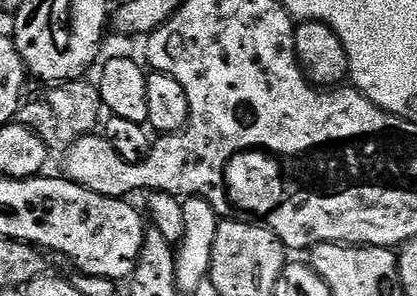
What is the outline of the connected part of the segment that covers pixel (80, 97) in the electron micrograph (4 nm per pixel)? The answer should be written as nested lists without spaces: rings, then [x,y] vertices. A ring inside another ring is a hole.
[[[87,78],[71,79],[69,83],[41,86],[41,91],[34,92],[32,96],[29,94],[21,102],[18,122],[38,133],[38,137],[42,137],[44,144],[53,152],[67,152],[82,137],[93,134],[102,119],[99,86],[88,82]]]

